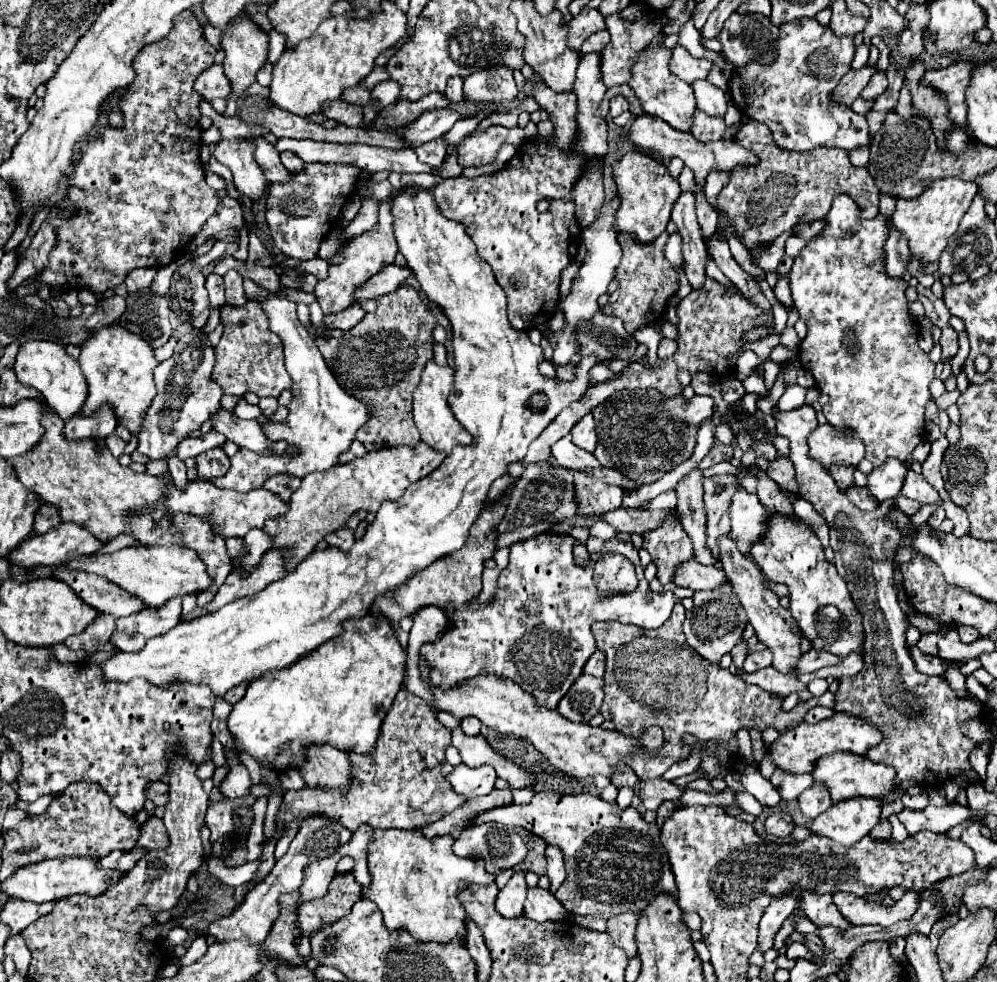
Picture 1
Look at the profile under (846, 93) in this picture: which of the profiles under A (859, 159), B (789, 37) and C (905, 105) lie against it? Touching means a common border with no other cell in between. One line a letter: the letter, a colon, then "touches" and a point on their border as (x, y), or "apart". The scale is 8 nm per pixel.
A: apart
B: touches (835, 89)
C: apart

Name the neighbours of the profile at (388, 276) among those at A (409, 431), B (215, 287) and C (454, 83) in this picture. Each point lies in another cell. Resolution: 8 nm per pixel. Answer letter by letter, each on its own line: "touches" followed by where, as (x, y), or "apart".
A: touches (389, 292)
B: apart
C: apart

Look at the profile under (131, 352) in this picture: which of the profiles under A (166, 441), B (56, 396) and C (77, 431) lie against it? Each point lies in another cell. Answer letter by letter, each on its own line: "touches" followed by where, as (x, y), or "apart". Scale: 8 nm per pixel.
A: touches (149, 405)
B: touches (86, 383)
C: touches (99, 408)

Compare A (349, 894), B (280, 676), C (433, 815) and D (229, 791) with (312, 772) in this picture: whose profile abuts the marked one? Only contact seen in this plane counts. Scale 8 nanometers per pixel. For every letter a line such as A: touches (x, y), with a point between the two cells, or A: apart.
A: apart
B: touches (321, 743)
C: touches (341, 785)
D: apart

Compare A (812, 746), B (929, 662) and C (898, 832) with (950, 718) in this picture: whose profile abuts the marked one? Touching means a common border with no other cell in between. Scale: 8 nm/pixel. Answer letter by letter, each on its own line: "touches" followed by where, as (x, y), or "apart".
A: touches (869, 722)
B: touches (919, 670)
C: apart

